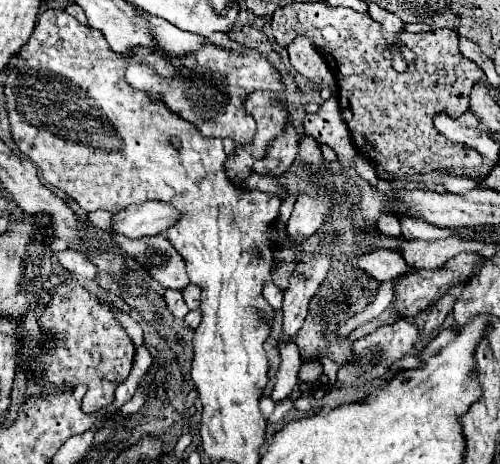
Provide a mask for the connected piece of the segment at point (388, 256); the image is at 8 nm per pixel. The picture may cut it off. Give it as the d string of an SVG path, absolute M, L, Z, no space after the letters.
M378 248L370 254L352 256L352 264L362 268L364 272L368 272L370 276L374 276L378 282L392 280L400 272L404 272L404 268L408 268L408 264L404 262L404 258L398 252L382 250L382 248Z

